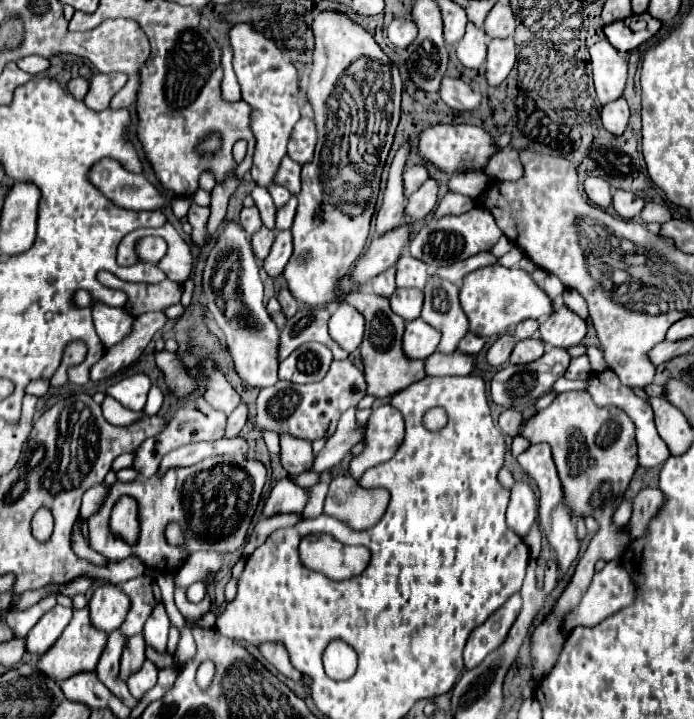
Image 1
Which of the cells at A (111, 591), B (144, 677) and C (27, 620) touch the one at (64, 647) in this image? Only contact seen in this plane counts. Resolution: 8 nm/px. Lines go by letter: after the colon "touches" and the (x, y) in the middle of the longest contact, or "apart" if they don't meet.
A: touches (92, 622)
B: apart
C: apart

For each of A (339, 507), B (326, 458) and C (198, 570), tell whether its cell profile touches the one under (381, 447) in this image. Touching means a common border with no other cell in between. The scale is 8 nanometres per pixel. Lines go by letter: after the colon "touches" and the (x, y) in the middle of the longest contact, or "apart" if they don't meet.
A: touches (352, 476)
B: touches (364, 432)
C: apart

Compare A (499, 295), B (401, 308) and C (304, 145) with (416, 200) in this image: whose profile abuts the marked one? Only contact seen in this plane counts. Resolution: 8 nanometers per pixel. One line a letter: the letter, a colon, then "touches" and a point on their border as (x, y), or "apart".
A: apart
B: apart
C: apart

